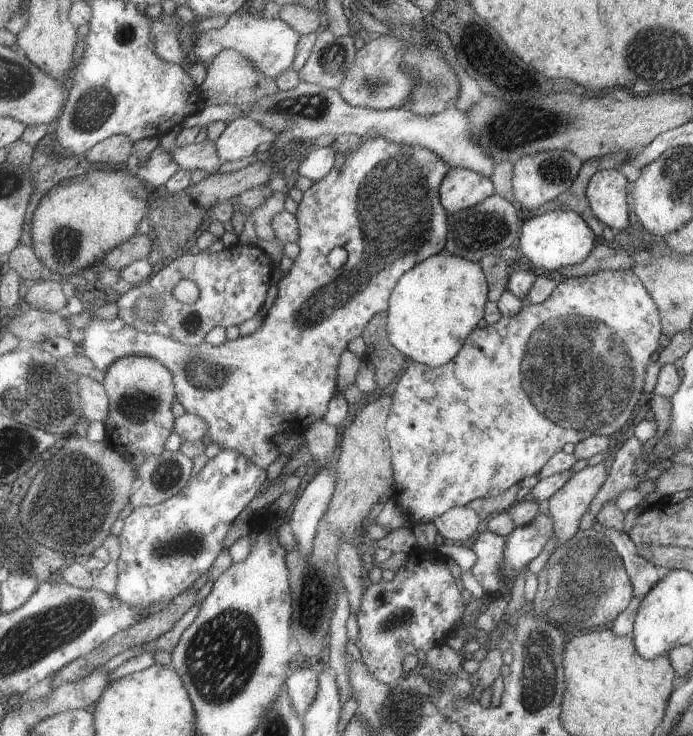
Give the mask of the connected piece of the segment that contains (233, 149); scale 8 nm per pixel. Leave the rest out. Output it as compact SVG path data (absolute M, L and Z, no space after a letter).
M245 116L231 122L215 144L223 162L231 162L231 160L251 156L253 152L257 154L259 144L267 138L269 136L267 136L265 126L251 116Z

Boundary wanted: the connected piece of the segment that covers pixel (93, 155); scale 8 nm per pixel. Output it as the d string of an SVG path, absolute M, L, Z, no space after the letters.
M113 136L97 144L85 156L89 162L107 162L111 166L111 164L127 162L131 154L135 154L135 140L129 136Z

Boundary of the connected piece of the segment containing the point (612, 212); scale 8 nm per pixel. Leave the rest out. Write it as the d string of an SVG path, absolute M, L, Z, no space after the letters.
M619 168L603 170L589 180L587 196L589 208L593 210L595 218L609 228L627 228L629 226L629 190L631 182L625 178Z

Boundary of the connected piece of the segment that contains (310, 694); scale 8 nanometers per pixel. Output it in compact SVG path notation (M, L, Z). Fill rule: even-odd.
M299 668L287 680L287 692L293 698L293 708L305 718L309 706L317 700L319 694L319 670L315 668Z

